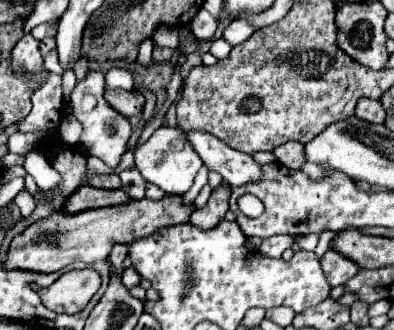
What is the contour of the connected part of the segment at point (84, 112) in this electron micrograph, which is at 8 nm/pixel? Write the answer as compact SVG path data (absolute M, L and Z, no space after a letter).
M87 70L85 78L77 82L77 86L71 92L71 106L73 116L83 124L83 134L79 144L91 154L101 158L111 170L119 166L121 156L127 150L127 142L131 138L131 126L125 116L115 112L107 100L105 100L105 74L101 70Z

